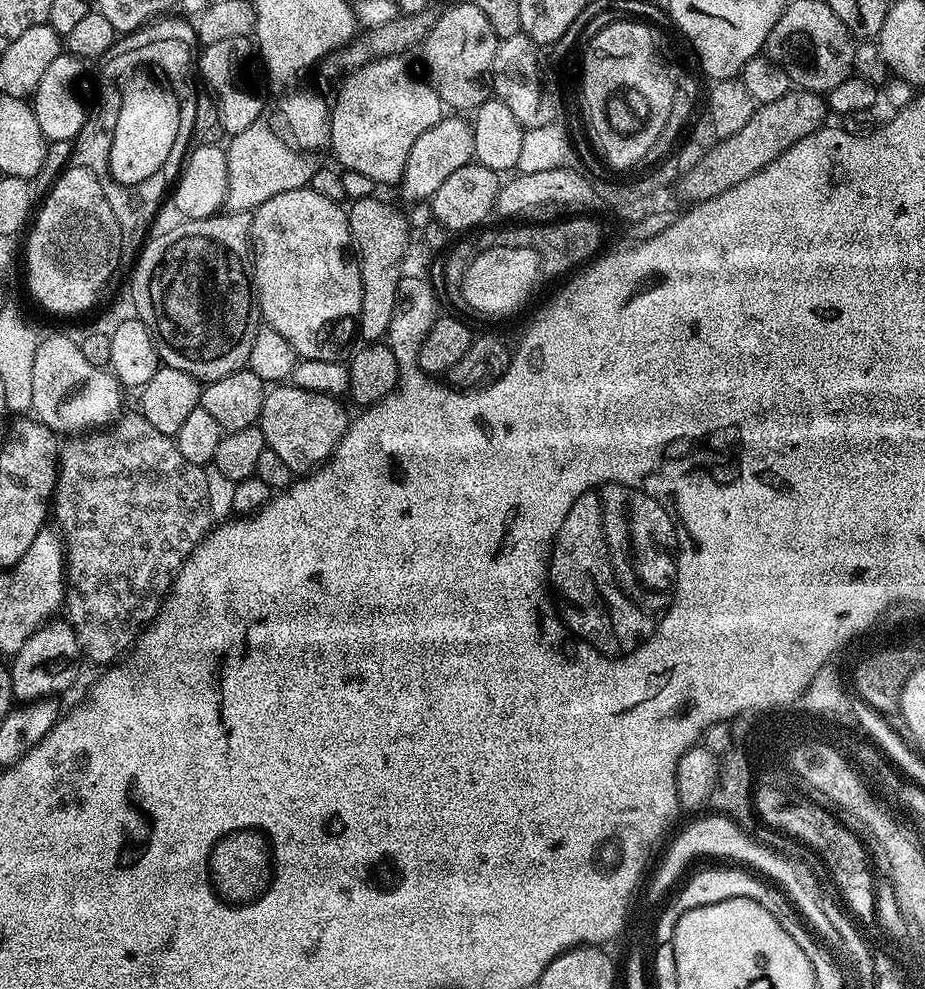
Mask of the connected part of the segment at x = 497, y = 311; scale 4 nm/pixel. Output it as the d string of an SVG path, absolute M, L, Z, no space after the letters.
M495 248L479 252L464 275L460 287L462 300L476 312L504 316L527 302L539 276L542 276L542 261L532 248Z

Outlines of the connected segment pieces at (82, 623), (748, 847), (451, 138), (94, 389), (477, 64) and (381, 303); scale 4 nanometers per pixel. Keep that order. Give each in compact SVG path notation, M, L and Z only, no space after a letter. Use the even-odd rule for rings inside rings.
M121 415L109 430L102 430L97 434L90 434L85 438L75 440L78 441L74 444L66 445L65 443L59 453L59 471L54 495L54 518L56 514L57 520L55 523L59 526L66 541L66 591L62 608L65 613L68 611L66 620L72 625L74 634L78 638L81 653L85 657L89 656L94 663L100 664L99 666L108 666L119 661L140 639L144 629L156 619L156 615L164 604L165 596L172 591L176 576L213 527L214 517L210 510L208 479L204 468L201 465L186 462L186 458L182 458L182 450L178 450L175 439L162 434L155 426L150 426L150 422L146 422L144 416Z
M723 814L716 816L704 816L701 820L696 820L693 824L688 824L672 840L672 845L668 848L668 853L664 856L664 861L660 864L660 869L656 872L656 877L652 880L652 888L656 892L664 892L680 875L684 872L684 867L691 862L695 856L729 856L729 861L740 866L747 866L753 873L767 878L775 887L779 888L789 900L792 901L797 913L806 921L807 927L825 945L841 943L838 930L830 922L825 912L825 905L820 905L816 901L816 896L804 885L804 880L800 877L800 872L788 860L783 860L776 852L771 852L768 848L763 848L760 844L755 844L751 840L749 833L741 828L735 820L728 819Z
M445 115L414 146L410 146L410 158L406 158L404 173L400 175L398 189L408 200L431 201L432 195L462 166L466 166L474 156L474 138L472 137L472 126L467 119L459 120L459 115ZM452 115L452 116L451 116Z
M48 336L39 341L34 354L33 404L31 411L50 431L57 434L88 434L111 425L121 415L122 385L108 368L86 362L79 343L68 336Z
M474 2L452 4L433 24L431 21L422 41L426 79L449 109L475 110L490 99L490 73L497 43L490 21Z
M373 194L347 205L348 225L354 245L355 259L360 261L362 278L362 310L358 317L361 341L380 342L387 337L390 314L394 314L394 298L402 275L400 263L408 252L408 220L392 205Z

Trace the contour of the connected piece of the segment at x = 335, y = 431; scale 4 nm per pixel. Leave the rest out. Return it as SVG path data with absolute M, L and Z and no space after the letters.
M291 382L269 387L264 394L262 414L258 421L258 427L264 435L265 445L270 450L274 450L274 454L278 454L278 458L282 458L282 462L286 462L286 466L290 466L293 474L311 473L331 456L332 451L338 446L338 442L346 434L350 415L348 416L347 410L340 403L341 401L337 397L298 388Z

